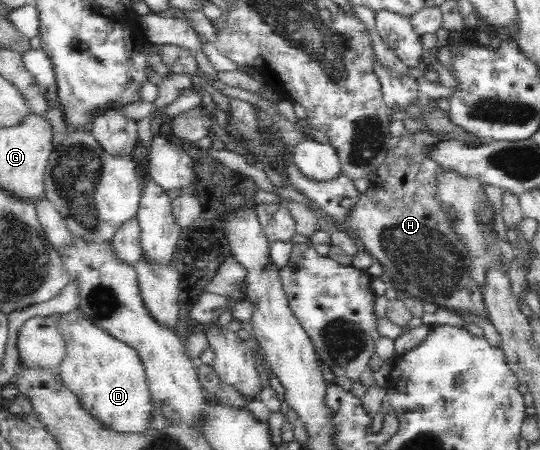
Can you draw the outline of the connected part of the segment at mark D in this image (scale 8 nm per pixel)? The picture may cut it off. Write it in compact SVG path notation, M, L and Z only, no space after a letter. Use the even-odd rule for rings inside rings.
M79 306L64 314L58 312L52 318L64 341L63 358L58 368L60 377L84 404L84 409L96 415L108 429L122 433L146 431L151 394L138 351L96 326Z

